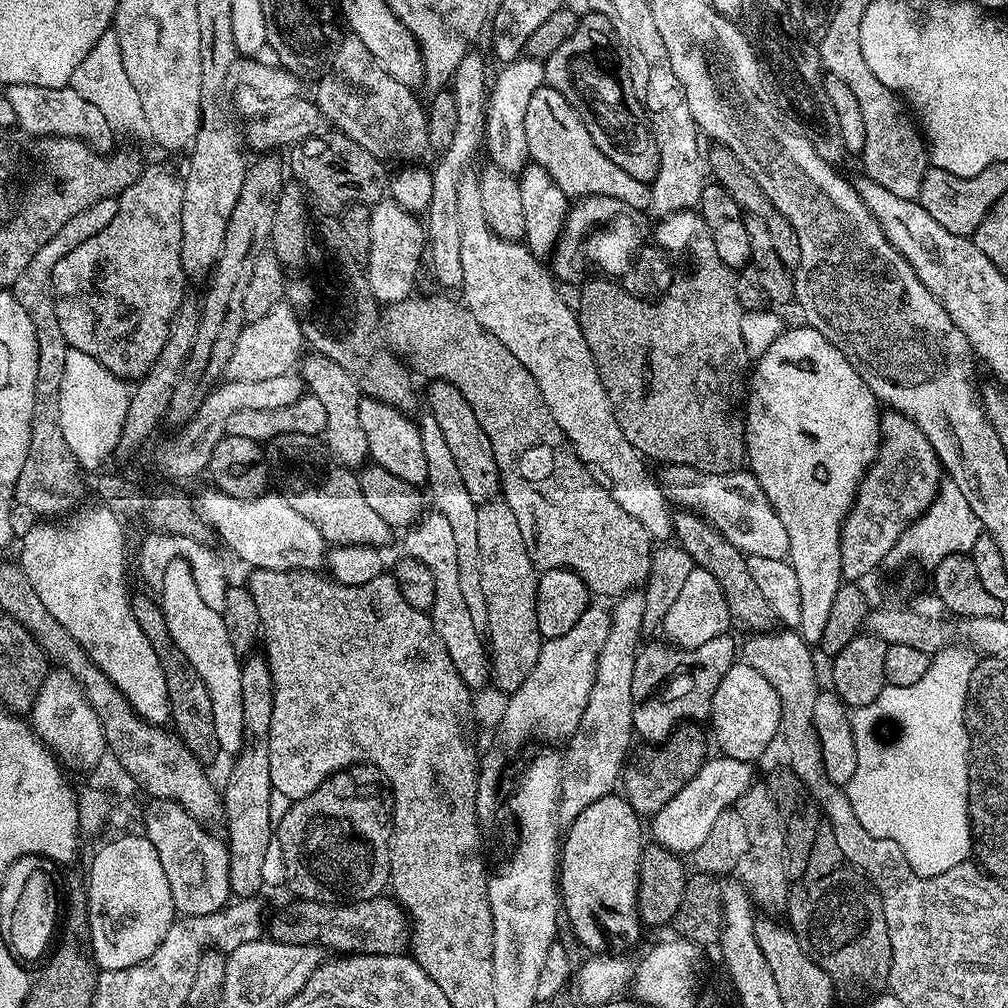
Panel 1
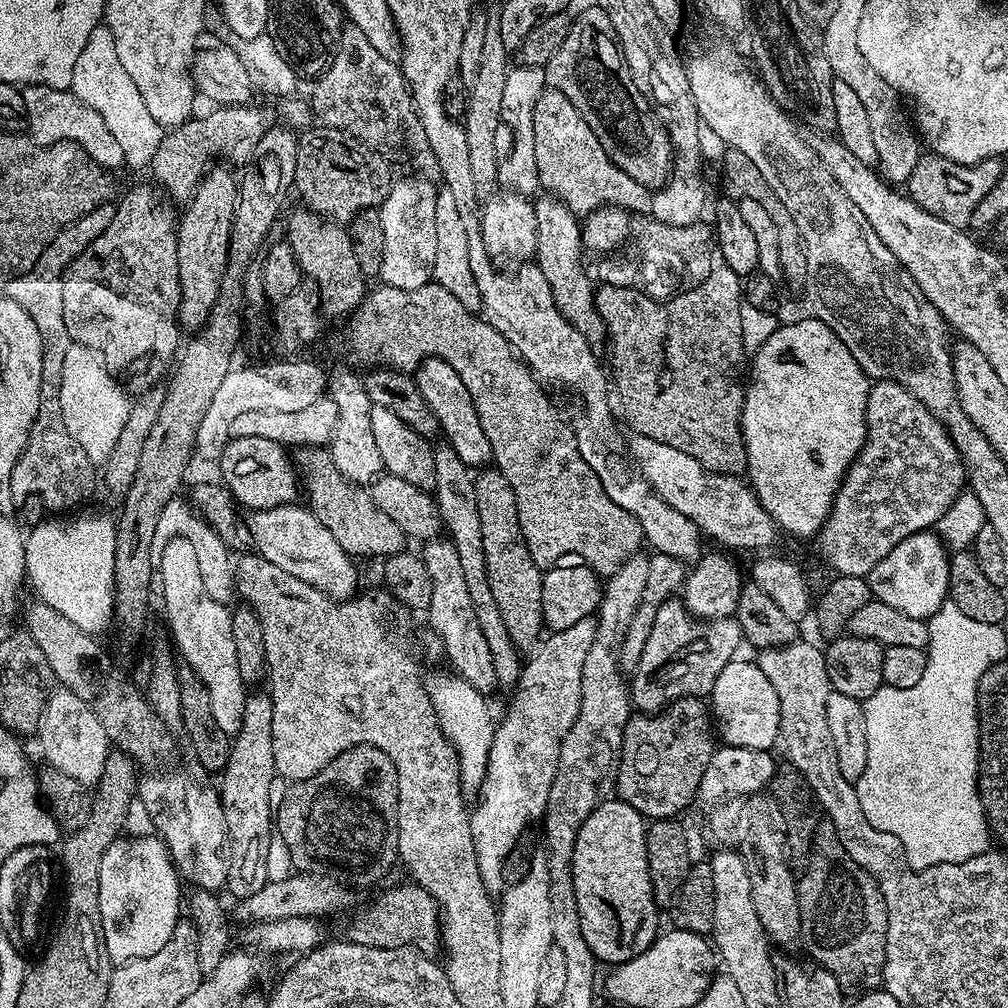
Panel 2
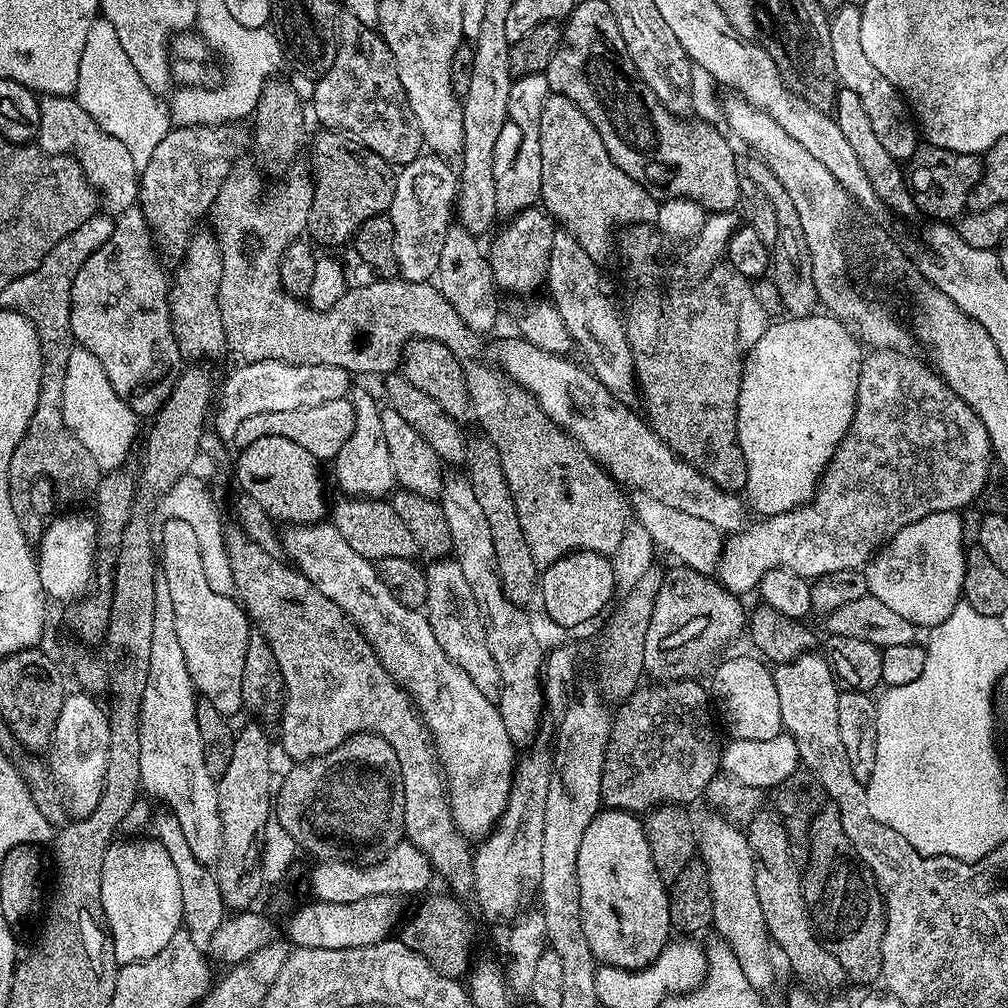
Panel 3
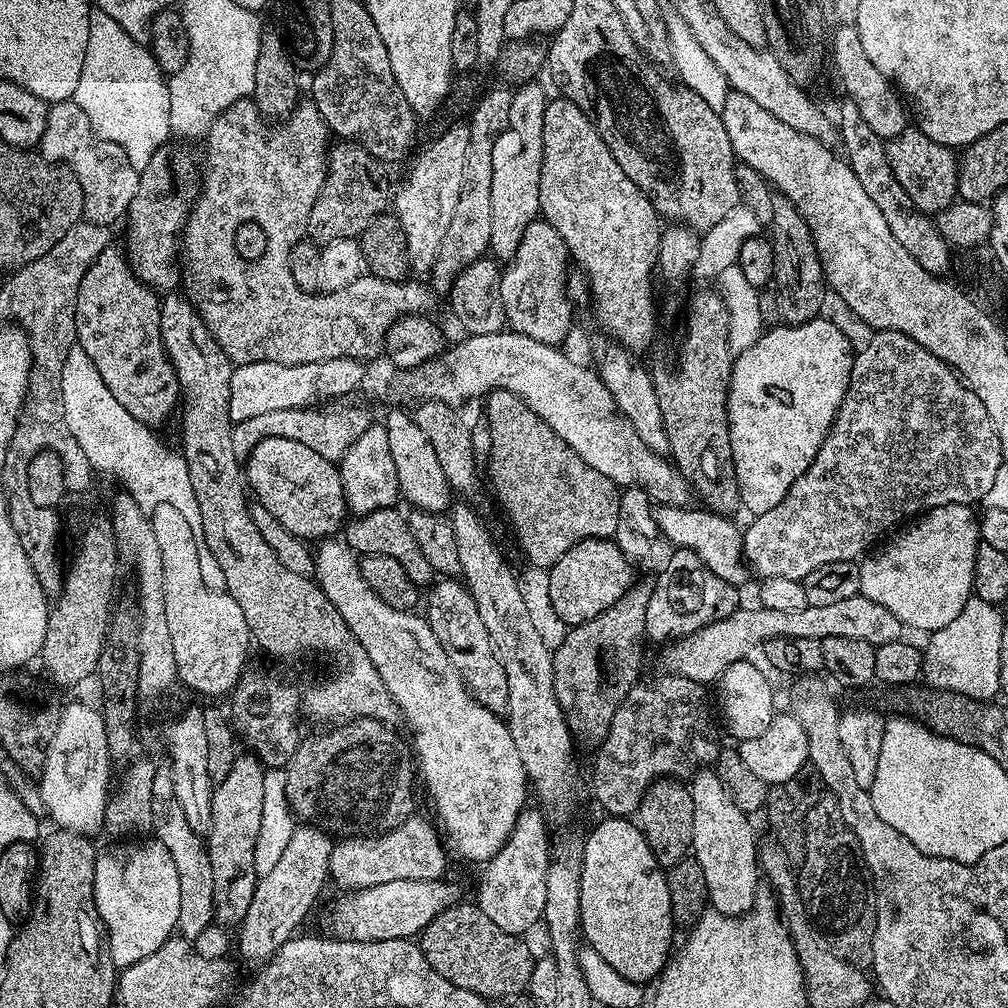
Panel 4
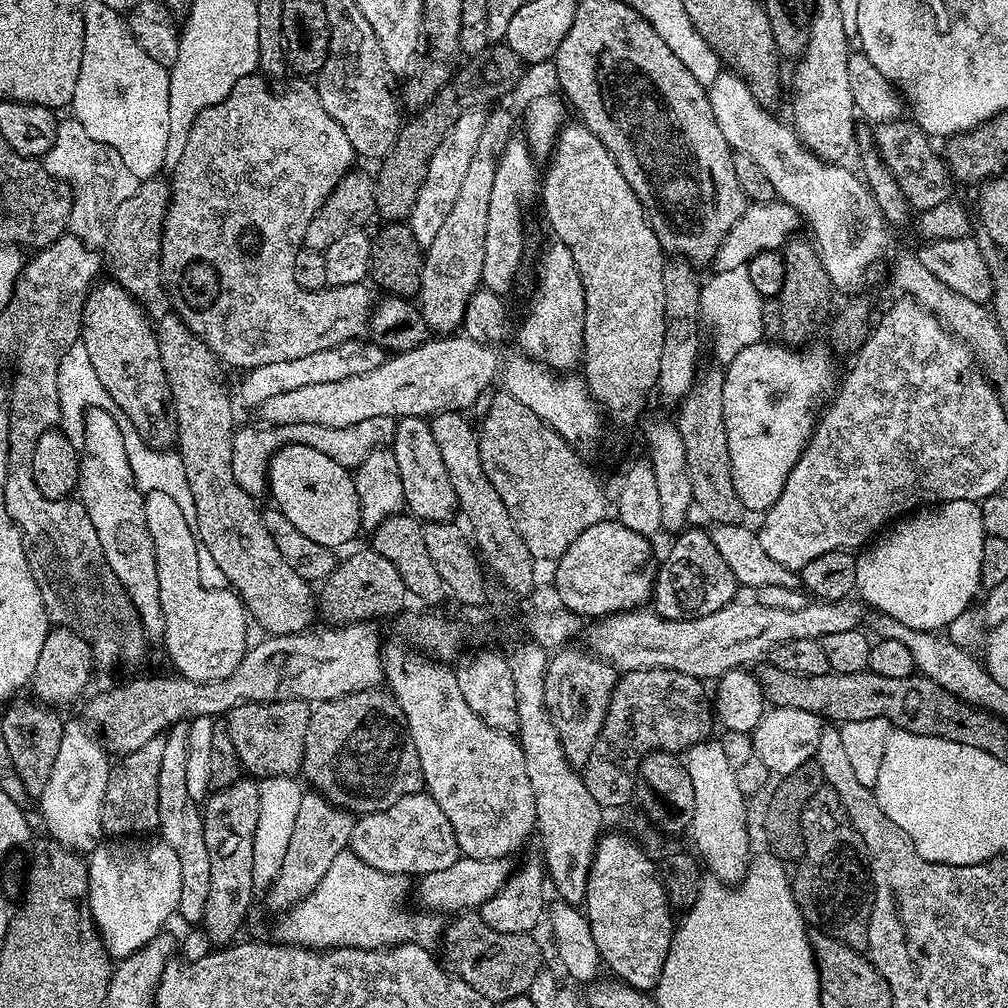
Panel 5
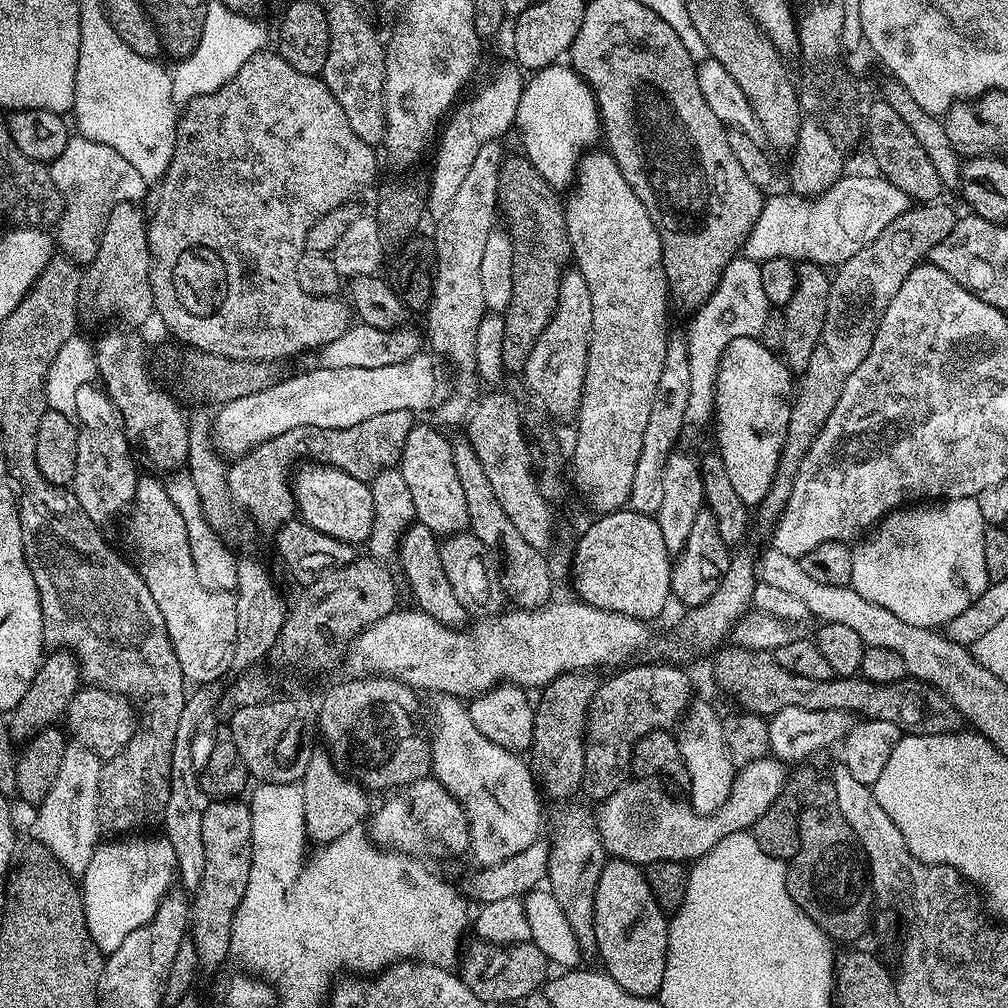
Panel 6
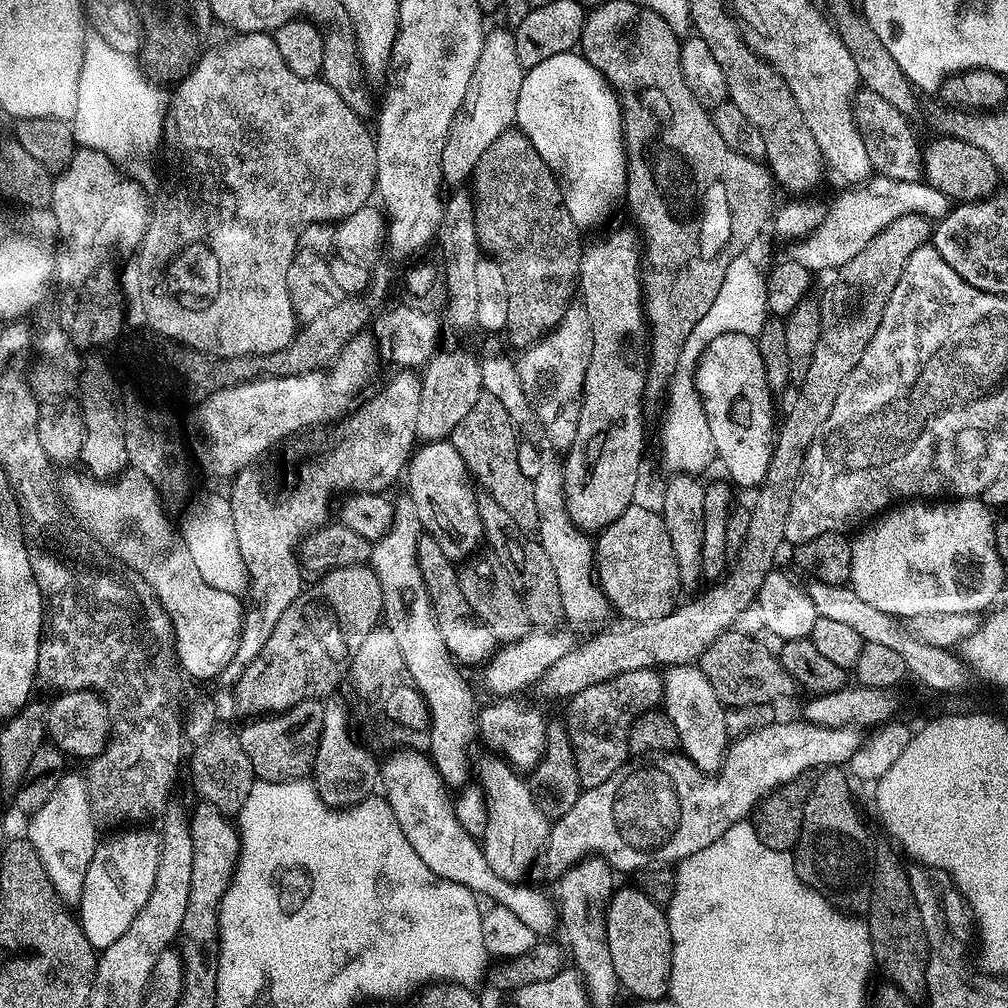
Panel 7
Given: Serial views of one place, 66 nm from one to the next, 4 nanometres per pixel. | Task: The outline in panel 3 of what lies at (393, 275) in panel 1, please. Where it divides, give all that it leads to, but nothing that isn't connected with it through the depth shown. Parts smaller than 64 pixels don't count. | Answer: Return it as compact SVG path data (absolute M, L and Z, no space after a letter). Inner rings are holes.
M421 154L414 162L403 165L395 173L396 189L386 215L393 224L395 267L403 279L428 282L439 270L439 254L447 230L454 220L458 176L447 159Z

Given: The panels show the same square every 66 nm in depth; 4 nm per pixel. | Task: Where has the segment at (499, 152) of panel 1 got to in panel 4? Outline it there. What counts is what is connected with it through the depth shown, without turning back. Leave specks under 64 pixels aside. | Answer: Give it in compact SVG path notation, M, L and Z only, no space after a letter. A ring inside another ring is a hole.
M540 82L521 84L512 92L512 105L508 127L511 135L520 139L520 153L512 164L501 163L490 178L490 242L488 252L497 261L507 262L514 258L518 242L530 226L530 222L540 216L540 167L544 157L542 130L544 129L544 105L546 95Z

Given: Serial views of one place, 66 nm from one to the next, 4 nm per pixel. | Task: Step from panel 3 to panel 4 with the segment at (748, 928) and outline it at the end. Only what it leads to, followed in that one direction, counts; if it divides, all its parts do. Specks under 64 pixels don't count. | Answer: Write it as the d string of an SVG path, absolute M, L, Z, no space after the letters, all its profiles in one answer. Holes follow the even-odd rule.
M701 770L691 777L694 798L694 838L691 855L706 874L708 899L724 916L741 917L752 909L758 895L758 836L748 825L749 813L742 811L727 785L715 771Z

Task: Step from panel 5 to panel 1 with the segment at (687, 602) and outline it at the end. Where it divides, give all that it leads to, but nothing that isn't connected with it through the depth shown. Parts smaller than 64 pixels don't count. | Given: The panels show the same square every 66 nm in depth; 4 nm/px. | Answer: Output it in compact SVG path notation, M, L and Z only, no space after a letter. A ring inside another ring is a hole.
M725 634L718 638L710 638L708 642L702 642L697 648L677 648L667 643L645 643L636 653L634 662L634 710L632 711L632 727L635 735L640 736L644 742L663 742L669 735L676 731L677 727L685 722L707 721L712 715L712 695L718 690L718 682L730 670L738 660L738 644L731 640L731 635Z

